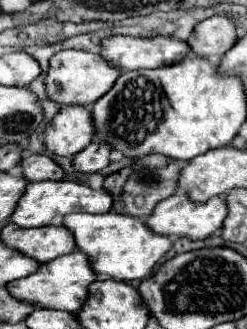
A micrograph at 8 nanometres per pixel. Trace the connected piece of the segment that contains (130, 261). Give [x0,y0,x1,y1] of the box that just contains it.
[64,211,172,281]

